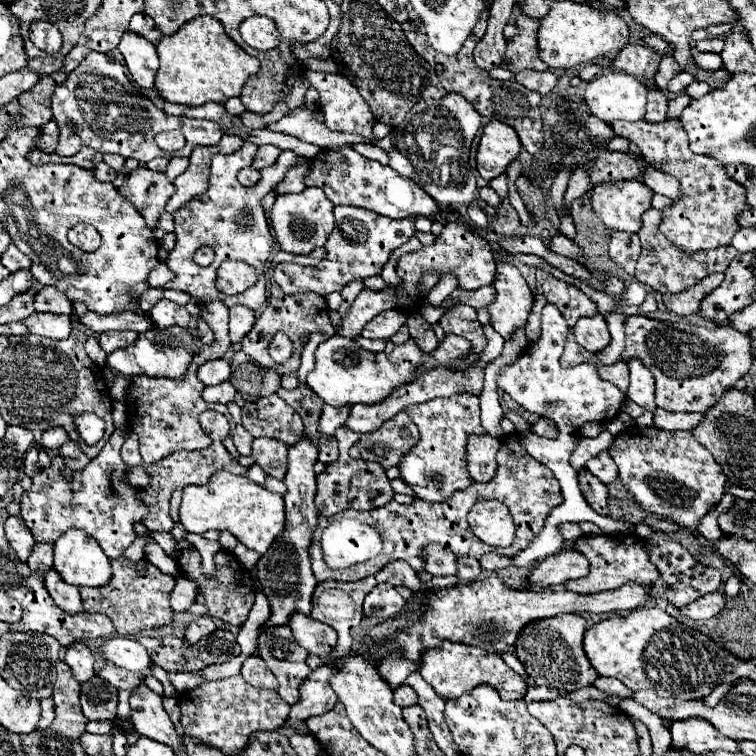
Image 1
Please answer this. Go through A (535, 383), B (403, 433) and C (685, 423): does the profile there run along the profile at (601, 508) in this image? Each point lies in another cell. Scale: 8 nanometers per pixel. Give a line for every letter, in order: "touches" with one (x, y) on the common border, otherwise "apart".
A: touches (586, 500)
B: apart
C: apart

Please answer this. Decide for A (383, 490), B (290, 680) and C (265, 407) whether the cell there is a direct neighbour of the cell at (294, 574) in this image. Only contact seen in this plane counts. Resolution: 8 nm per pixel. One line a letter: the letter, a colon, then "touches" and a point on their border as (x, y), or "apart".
A: touches (315, 496)
B: touches (276, 625)
C: touches (296, 442)

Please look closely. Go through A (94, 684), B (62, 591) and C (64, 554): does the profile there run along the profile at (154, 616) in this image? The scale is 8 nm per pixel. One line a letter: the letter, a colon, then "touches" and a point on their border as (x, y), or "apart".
A: apart
B: touches (81, 599)
C: touches (104, 584)

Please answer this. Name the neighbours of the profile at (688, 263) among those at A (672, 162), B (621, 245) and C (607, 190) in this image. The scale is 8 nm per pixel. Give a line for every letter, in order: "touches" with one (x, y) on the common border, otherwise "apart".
A: touches (674, 244)
B: touches (639, 253)
C: touches (640, 219)

